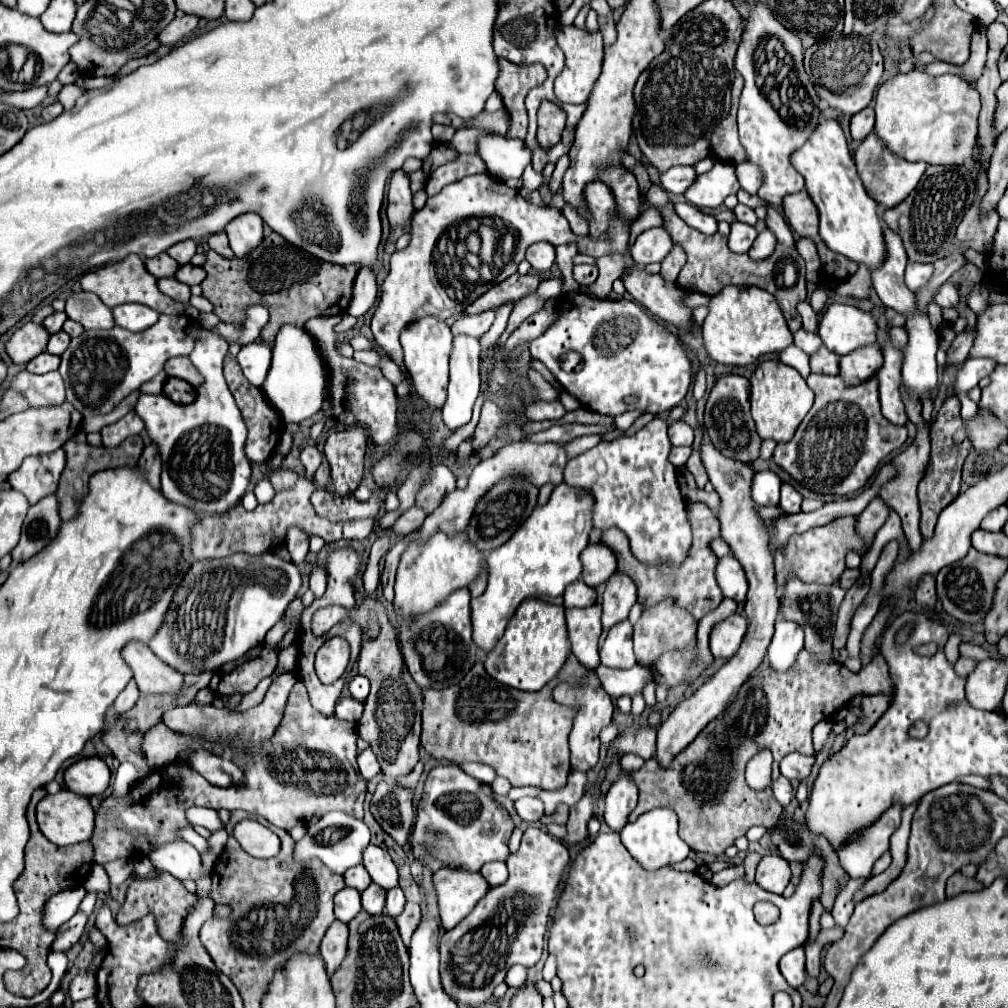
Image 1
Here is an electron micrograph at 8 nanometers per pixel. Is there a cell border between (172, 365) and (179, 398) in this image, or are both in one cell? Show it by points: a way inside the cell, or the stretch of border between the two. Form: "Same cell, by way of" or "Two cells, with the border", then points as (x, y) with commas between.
Two cells, with the border (168, 377), (175, 376), (176, 378), (183, 378), (184, 380), (186, 380), (186, 382), (189, 382), (192, 386), (195, 387)

